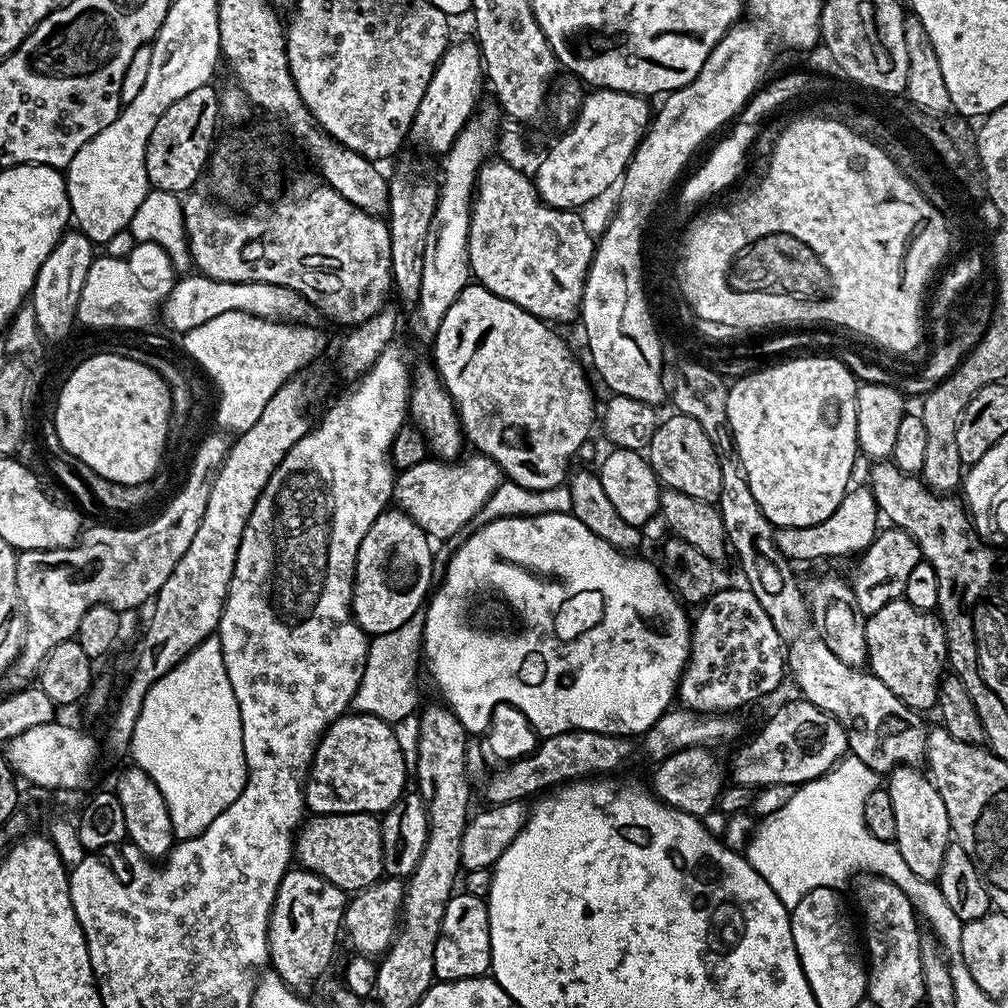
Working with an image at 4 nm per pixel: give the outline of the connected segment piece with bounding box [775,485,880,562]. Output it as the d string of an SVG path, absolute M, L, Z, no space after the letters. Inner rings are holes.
M856 487L845 492L838 509L822 522L815 523L814 526L776 528L775 542L787 560L832 560L835 556L855 557L867 550L880 530L879 508L871 487Z

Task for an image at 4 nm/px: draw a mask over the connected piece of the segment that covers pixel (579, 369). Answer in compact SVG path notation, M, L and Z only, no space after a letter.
M469 282L462 290L462 294L458 294L458 298L454 298L454 306L450 306L450 310L446 310L446 318L442 318L442 322L438 326L434 337L436 345L432 348L433 358L431 357L431 359L434 361L435 370L439 373L440 380L446 386L452 401L456 403L456 412L459 413L460 422L464 425L467 443L471 447L473 444L476 447L473 449L479 455L490 457L509 481L532 491L550 490L563 485L569 479L568 463L571 462L572 455L587 442L588 435L592 432L592 423L595 420L597 423L598 420L598 408L596 412L596 400L592 397L588 376L584 373L583 366L576 361L575 354L568 349L567 342L552 328L555 327L539 320L534 314L522 310L522 306L514 306L514 302L510 302L506 298L498 298L498 294L486 290L480 284Z

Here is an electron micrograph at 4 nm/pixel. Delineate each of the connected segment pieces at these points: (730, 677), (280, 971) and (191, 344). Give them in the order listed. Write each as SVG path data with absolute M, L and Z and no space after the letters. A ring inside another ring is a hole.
M746 586L724 588L712 593L712 597L699 605L692 629L692 655L680 677L678 700L689 712L701 714L732 714L743 704L752 704L768 696L786 680L786 649L780 643L778 630L770 622L770 614L762 610L762 602Z
M299 866L289 867L288 873L278 886L278 894L274 898L274 906L268 923L268 959L271 971L276 972L282 982L293 990L308 988L328 967L336 956L336 939L341 939L344 923L346 894L334 882L326 882L318 874Z
M245 312L218 314L202 326L183 333L184 352L216 383L220 401L216 420L225 433L239 434L250 430L266 410L266 402L292 376L303 373L324 348L324 336L308 324L282 324L279 320L258 318Z

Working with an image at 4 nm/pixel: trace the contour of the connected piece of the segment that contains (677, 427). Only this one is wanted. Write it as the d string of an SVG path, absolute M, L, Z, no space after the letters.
M672 414L672 417L661 419L660 425L654 430L654 438L650 438L646 449L648 464L656 472L656 476L665 489L673 488L682 494L690 494L690 498L716 502L722 490L722 466L710 438L706 438L706 430L694 422L694 418Z

